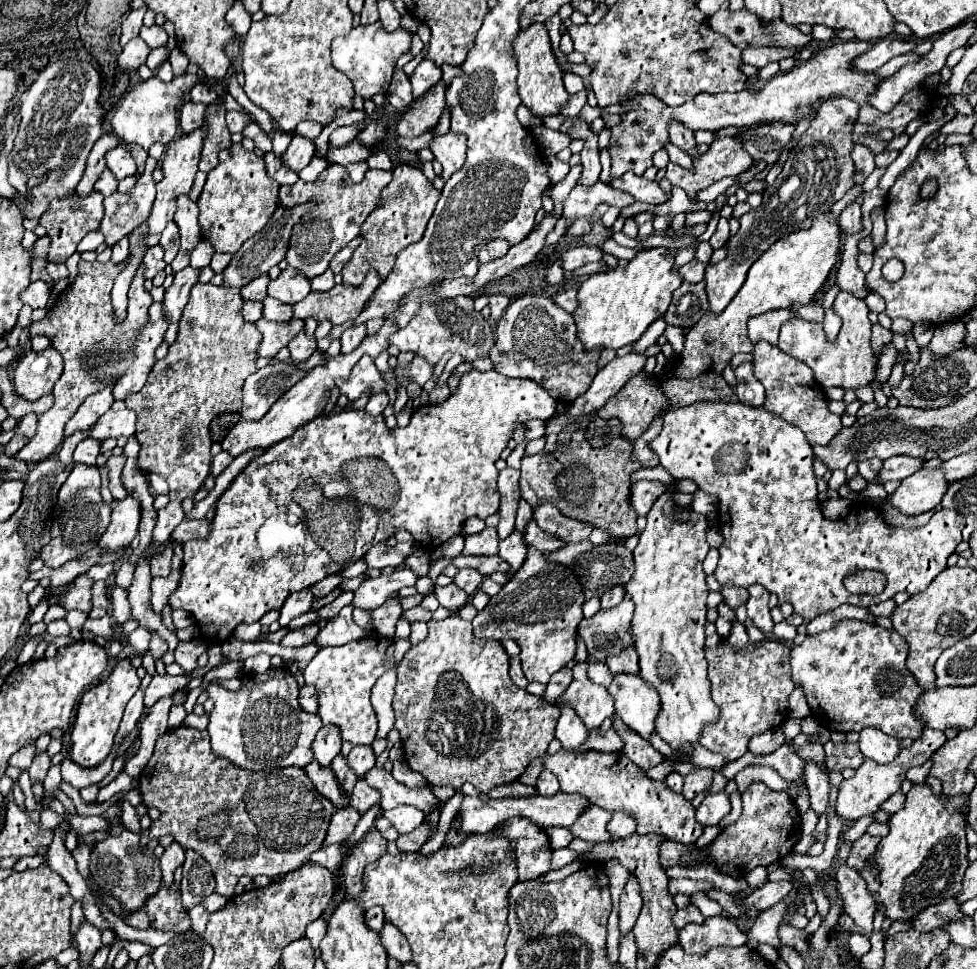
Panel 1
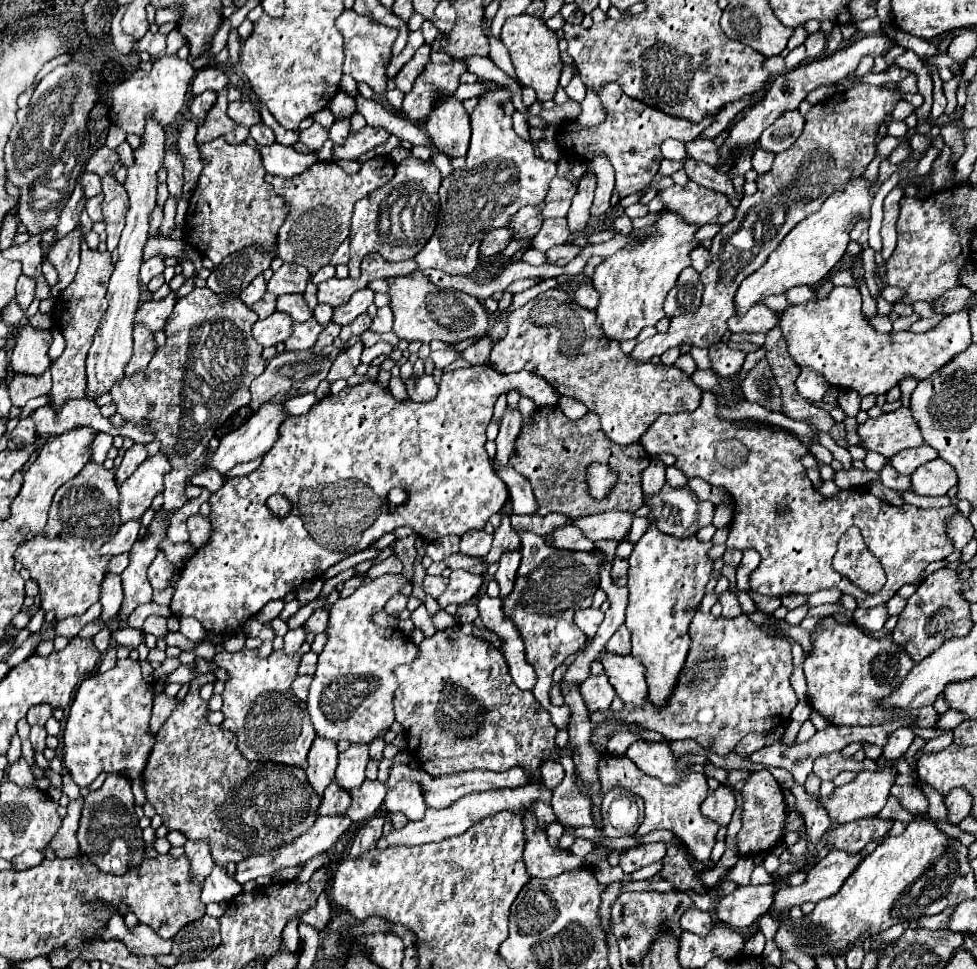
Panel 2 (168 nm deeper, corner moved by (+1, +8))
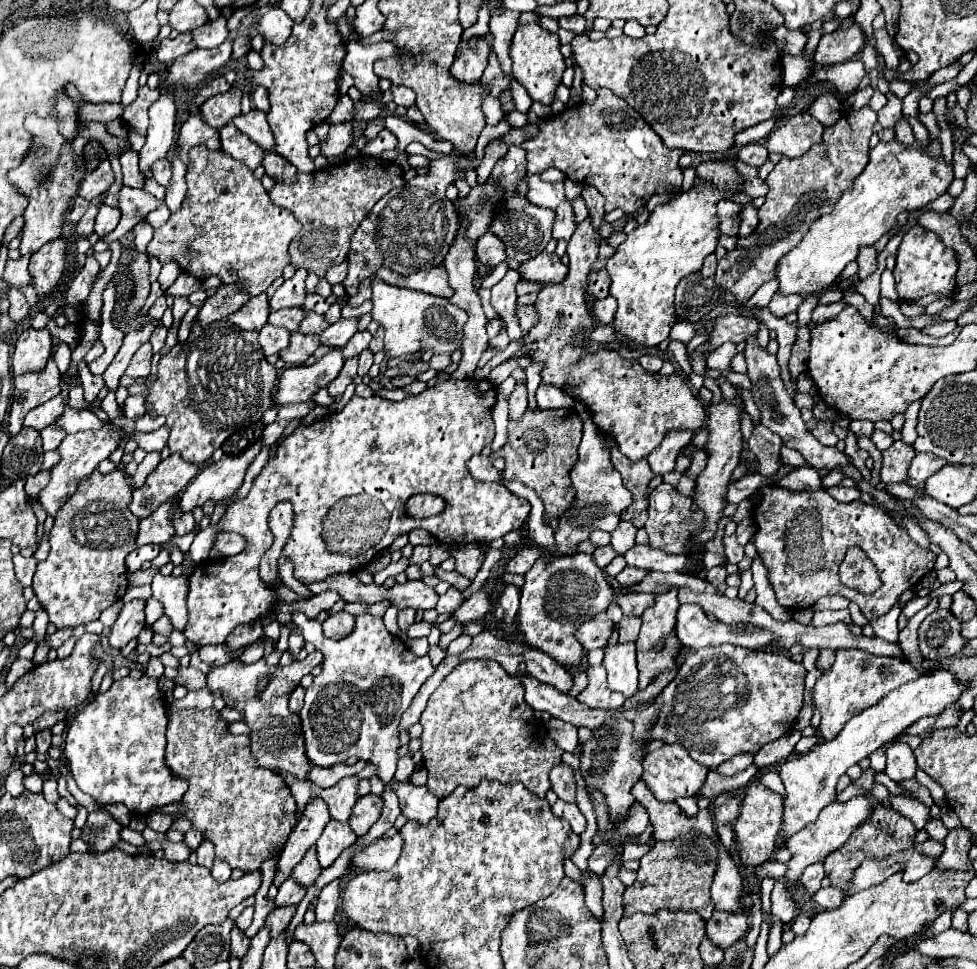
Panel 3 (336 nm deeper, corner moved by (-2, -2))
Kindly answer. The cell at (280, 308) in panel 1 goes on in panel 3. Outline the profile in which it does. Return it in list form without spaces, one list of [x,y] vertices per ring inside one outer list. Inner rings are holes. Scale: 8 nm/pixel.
[[[306,311],[306,317],[300,323],[300,331],[302,333],[316,333],[316,335],[320,335],[328,325],[330,323],[324,319],[324,315],[318,315],[314,311]]]

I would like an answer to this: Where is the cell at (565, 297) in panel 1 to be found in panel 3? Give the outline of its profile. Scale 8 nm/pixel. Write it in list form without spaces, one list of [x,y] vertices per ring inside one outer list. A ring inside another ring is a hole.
[[[608,295],[606,299],[600,299],[600,301],[594,303],[594,315],[598,317],[598,321],[602,325],[612,323],[614,313],[616,313],[616,299],[612,299],[612,295]]]

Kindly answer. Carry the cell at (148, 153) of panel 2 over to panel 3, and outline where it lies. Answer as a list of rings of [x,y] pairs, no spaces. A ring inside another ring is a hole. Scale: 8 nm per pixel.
[[[168,89],[150,107],[150,127],[146,135],[146,145],[140,151],[140,169],[146,179],[152,177],[150,165],[168,155],[168,149],[174,141],[174,127],[176,127],[174,89]]]

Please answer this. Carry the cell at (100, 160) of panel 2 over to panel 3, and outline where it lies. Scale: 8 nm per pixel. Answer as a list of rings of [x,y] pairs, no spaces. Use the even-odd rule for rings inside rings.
[[[106,159],[96,167],[96,171],[92,171],[84,177],[84,181],[80,183],[80,189],[78,189],[78,197],[92,201],[92,199],[100,197],[102,193],[106,193],[112,183],[114,183],[114,171],[110,167],[110,161]]]

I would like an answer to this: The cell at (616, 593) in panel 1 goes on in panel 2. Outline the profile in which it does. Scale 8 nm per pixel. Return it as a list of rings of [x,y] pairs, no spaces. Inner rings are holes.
[[[615,559],[611,573],[613,573],[613,581],[617,581],[617,585],[627,585],[627,571],[629,571],[629,563],[627,559]]]

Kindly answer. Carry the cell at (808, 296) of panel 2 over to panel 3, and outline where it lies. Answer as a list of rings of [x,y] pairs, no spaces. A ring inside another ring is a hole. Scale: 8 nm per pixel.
[[[776,293],[776,295],[772,297],[772,301],[768,303],[768,309],[770,309],[774,315],[784,317],[784,315],[796,311],[798,305],[802,303],[802,299],[804,299],[804,297],[800,297],[800,295],[782,295],[782,293]]]

